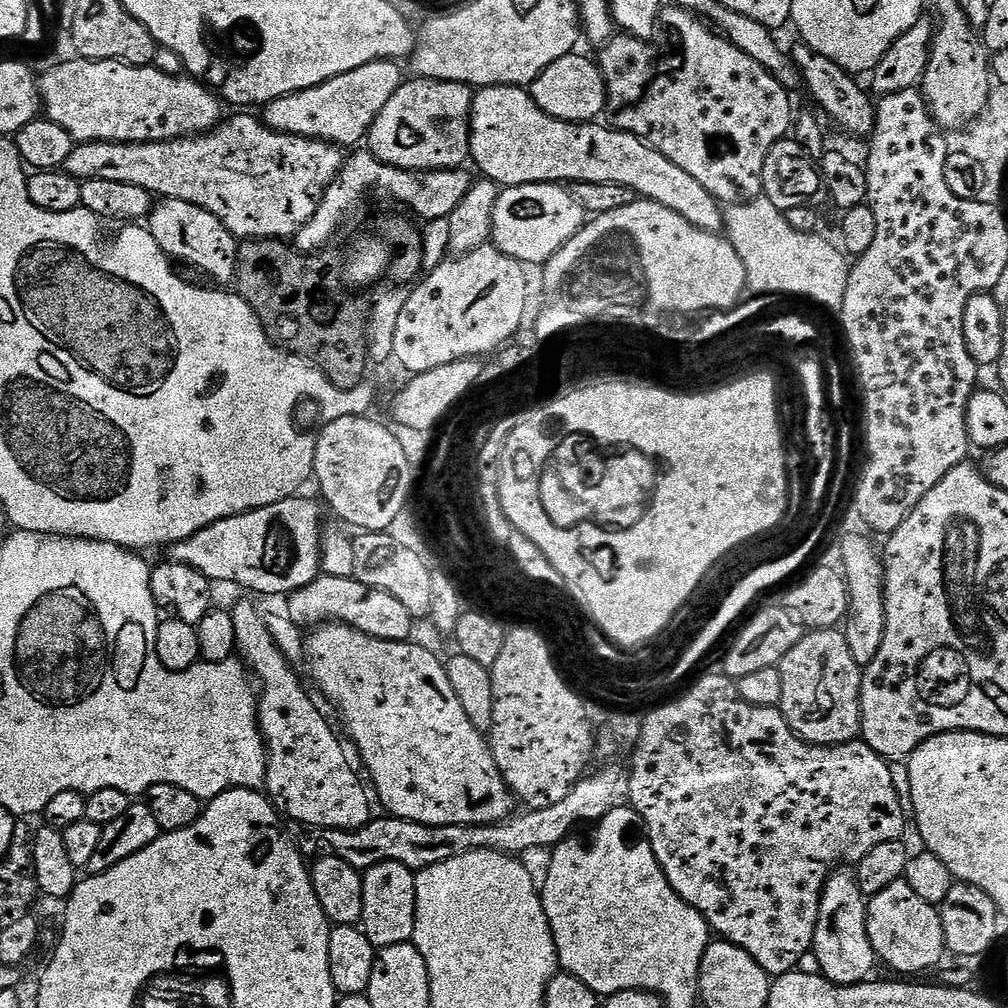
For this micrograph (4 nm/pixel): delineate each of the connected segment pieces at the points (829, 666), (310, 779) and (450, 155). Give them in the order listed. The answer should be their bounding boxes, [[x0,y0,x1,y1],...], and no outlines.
[[780,628,862,744],[230,600,374,832],[366,78,474,172]]

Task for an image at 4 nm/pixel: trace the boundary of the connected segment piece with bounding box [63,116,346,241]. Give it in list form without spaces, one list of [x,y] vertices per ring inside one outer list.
[[[232,116],[210,129],[180,140],[159,140],[149,144],[119,144],[118,142],[77,143],[63,171],[81,182],[103,178],[106,182],[126,182],[142,186],[153,197],[190,202],[218,218],[230,234],[245,240],[282,240],[295,237],[310,222],[318,210],[324,191],[340,173],[345,153],[335,144],[311,140],[274,131],[263,119],[252,116]]]

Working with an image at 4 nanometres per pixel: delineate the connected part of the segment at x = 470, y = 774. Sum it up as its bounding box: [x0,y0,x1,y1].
[306,624,513,826]

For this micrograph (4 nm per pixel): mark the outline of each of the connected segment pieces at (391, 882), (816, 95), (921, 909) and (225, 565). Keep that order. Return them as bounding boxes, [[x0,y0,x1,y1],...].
[[362,862,416,950],[790,42,876,137],[867,879,946,974],[167,494,325,598]]

